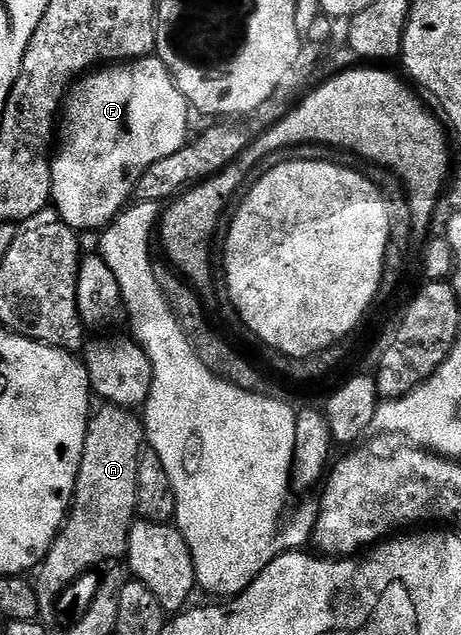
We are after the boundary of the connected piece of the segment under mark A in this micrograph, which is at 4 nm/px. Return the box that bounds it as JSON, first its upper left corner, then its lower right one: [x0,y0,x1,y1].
[33,404,145,616]

